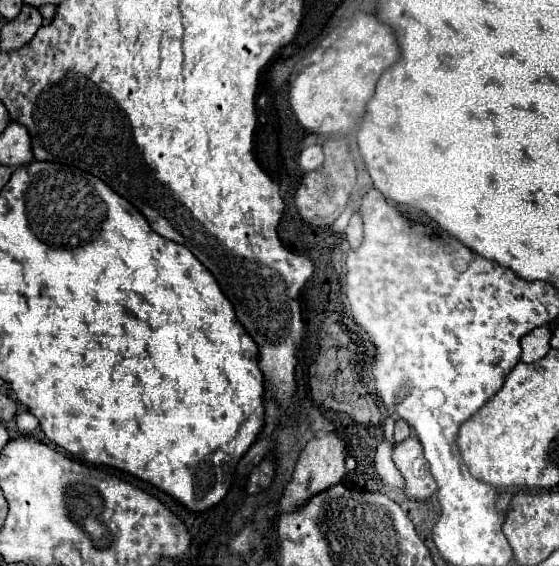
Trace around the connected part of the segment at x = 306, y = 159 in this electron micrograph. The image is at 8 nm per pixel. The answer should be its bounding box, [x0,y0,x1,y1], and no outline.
[298,145,324,173]

